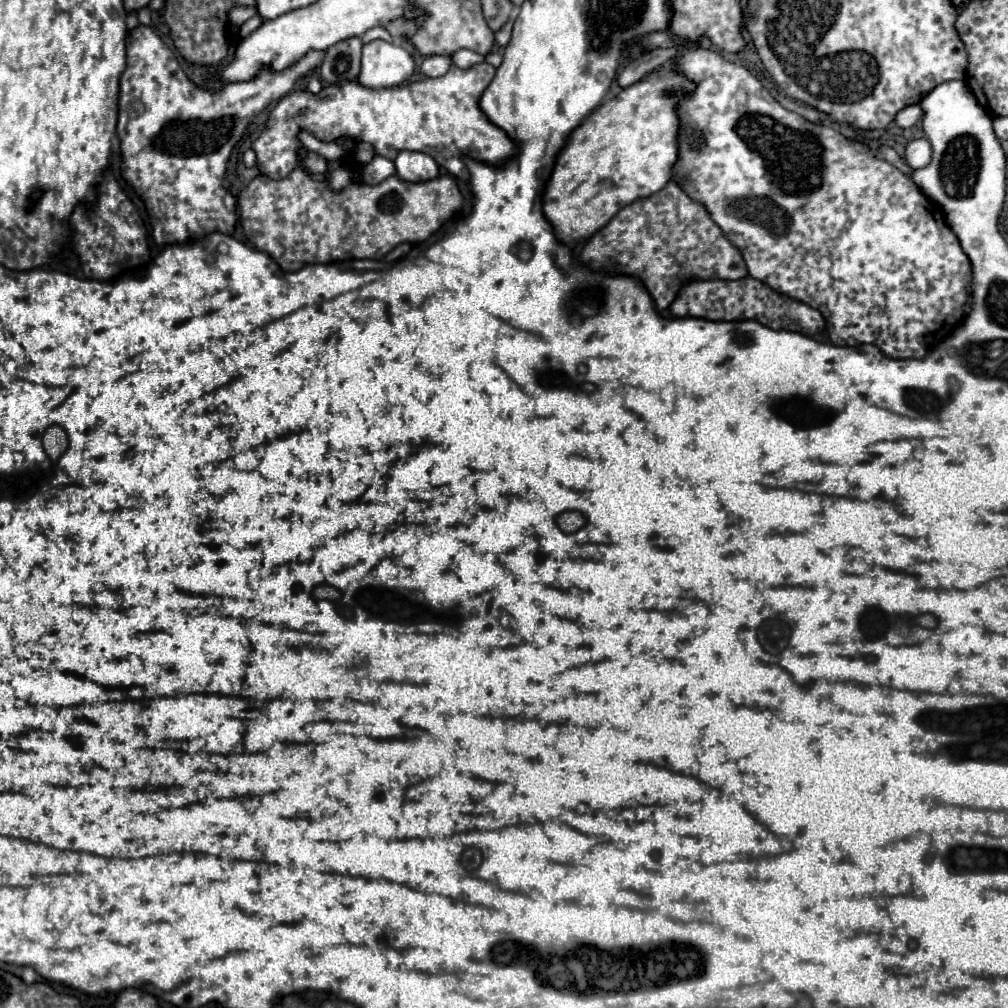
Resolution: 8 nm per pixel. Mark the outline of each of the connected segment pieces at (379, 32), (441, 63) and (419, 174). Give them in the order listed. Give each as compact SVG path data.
M370 28L364 36L362 36L362 42L368 44L372 40L386 40L386 42L392 42L392 36L384 30L384 28Z
M428 56L422 64L422 74L436 78L436 76L442 76L444 72L448 72L450 66L452 66L452 60L448 56Z
M402 150L398 152L394 166L396 166L396 174L406 182L424 182L438 176L436 160L424 152Z

